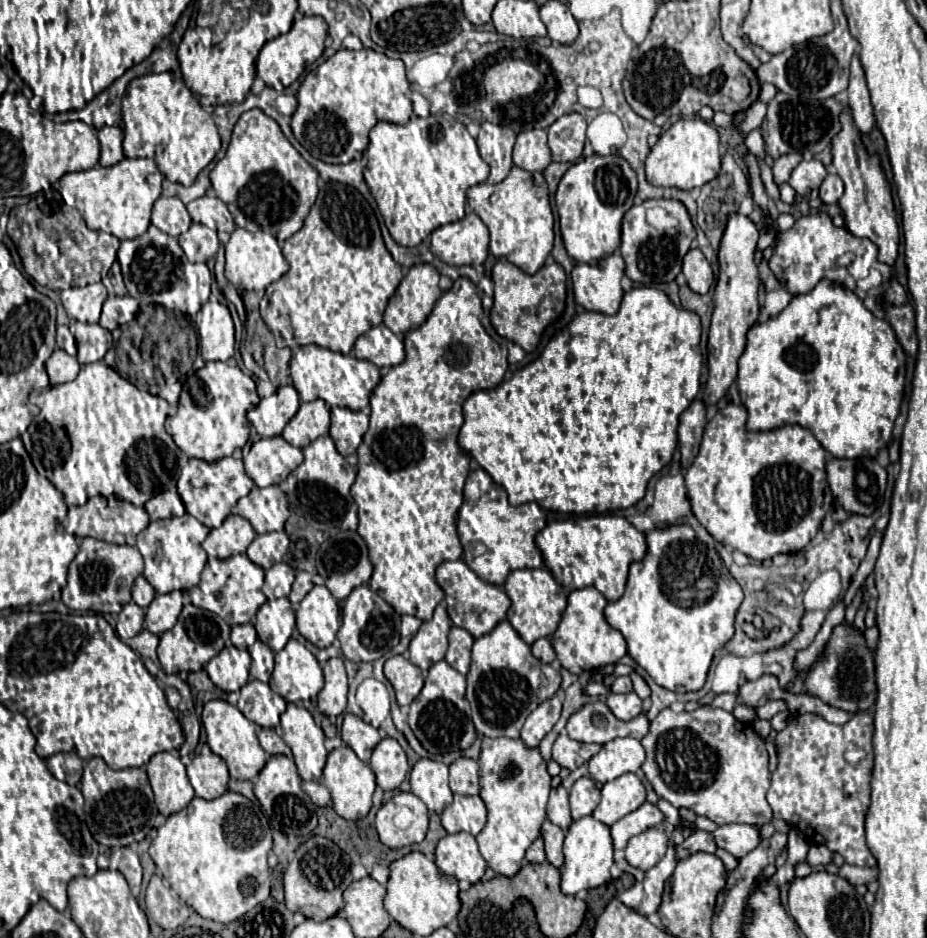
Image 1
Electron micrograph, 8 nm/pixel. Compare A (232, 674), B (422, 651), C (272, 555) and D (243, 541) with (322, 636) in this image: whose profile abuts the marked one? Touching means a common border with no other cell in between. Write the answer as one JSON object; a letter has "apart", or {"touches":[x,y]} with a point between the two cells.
{"A":"apart","B":"apart","C":"apart","D":"apart"}

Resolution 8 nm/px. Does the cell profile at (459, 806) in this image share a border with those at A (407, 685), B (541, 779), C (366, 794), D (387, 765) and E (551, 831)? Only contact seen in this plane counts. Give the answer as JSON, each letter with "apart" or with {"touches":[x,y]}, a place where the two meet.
{"A":"apart","B":{"touches":[486,814]},"C":"apart","D":"apart","E":"apart"}

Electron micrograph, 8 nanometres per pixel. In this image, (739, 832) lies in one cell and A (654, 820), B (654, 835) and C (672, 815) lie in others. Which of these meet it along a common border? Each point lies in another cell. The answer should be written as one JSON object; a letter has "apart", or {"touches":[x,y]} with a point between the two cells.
{"A":"apart","B":"apart","C":"apart"}

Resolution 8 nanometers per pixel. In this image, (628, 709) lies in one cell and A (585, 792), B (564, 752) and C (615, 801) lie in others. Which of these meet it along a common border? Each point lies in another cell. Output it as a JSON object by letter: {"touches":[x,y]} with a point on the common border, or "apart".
{"A":"apart","B":"apart","C":"apart"}

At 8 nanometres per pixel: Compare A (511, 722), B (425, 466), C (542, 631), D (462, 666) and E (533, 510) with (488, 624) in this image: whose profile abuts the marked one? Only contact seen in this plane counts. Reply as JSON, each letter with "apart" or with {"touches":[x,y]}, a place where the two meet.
{"A":{"touches":[490,631]},"B":{"touches":[436,578]},"C":{"touches":[509,598]},"D":{"touches":[464,629]},"E":{"touches":[478,575]}}

